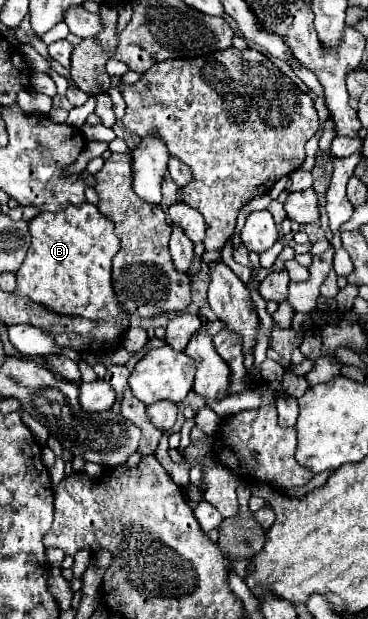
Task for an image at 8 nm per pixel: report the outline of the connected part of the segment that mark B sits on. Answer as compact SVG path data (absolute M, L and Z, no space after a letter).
M94 204L68 206L58 214L42 212L30 220L30 234L32 246L16 272L16 296L32 298L48 312L64 316L116 322L130 318L130 314L122 314L112 288L112 258L120 250L120 240L114 234L114 224Z

